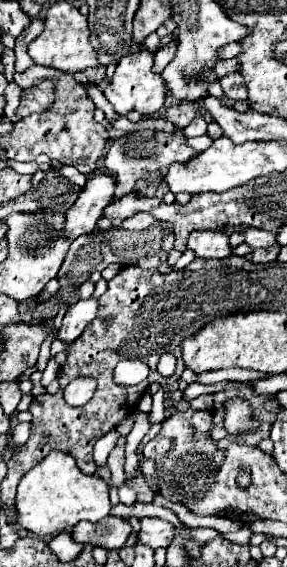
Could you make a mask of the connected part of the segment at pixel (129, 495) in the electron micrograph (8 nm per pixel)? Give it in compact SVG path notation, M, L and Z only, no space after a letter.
M126 482L118 488L118 496L120 496L120 502L124 502L126 506L134 506L138 502L138 494Z

